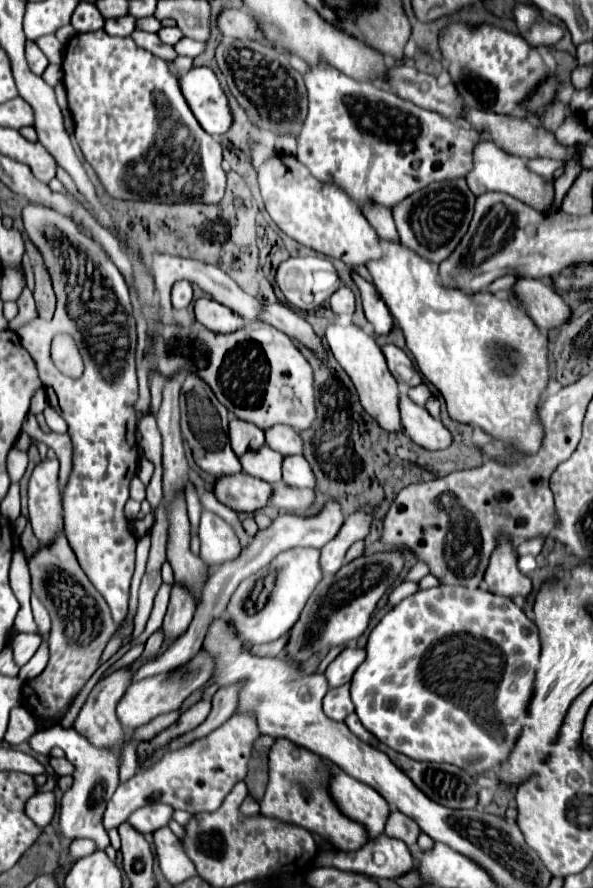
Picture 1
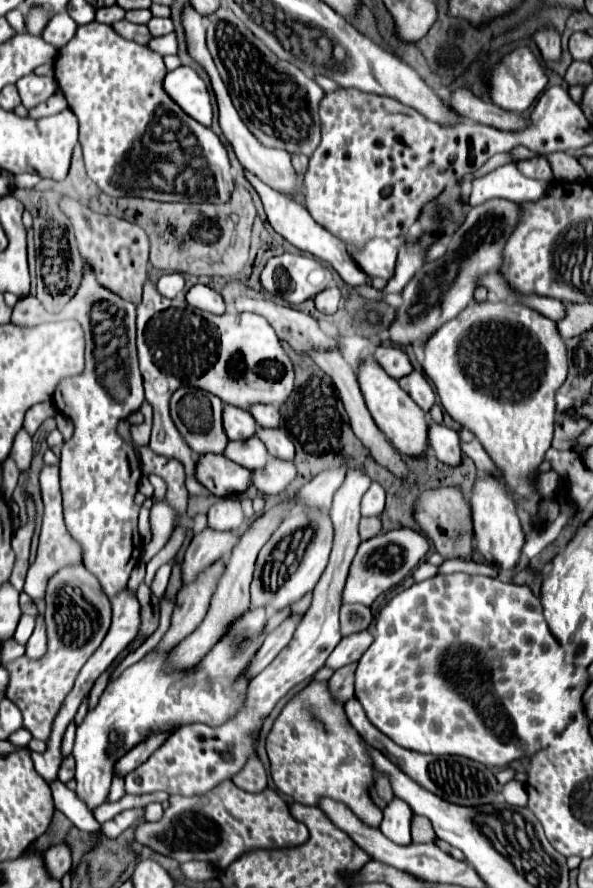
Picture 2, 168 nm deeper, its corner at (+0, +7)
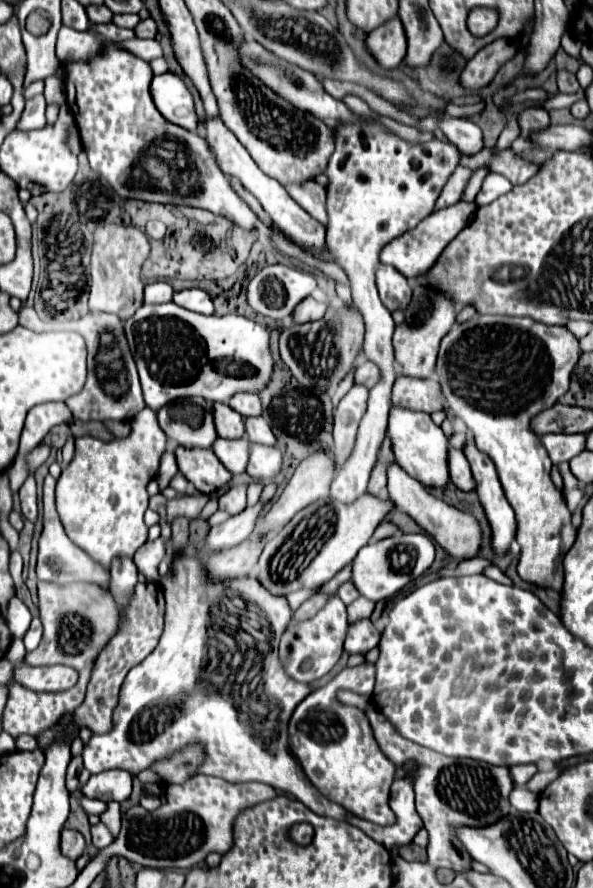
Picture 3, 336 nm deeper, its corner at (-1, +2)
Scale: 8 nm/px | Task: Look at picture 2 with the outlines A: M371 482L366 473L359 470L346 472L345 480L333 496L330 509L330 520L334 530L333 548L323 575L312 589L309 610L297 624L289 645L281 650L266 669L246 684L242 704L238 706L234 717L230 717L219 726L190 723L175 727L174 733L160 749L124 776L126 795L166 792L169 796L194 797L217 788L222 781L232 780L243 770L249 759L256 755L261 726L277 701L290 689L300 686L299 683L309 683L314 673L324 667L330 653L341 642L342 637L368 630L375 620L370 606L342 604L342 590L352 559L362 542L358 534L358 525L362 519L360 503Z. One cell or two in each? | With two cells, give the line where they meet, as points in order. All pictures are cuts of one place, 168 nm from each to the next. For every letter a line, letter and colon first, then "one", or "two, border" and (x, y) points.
A: two, border (342, 604), (339, 607), (339, 631), (342, 636)

